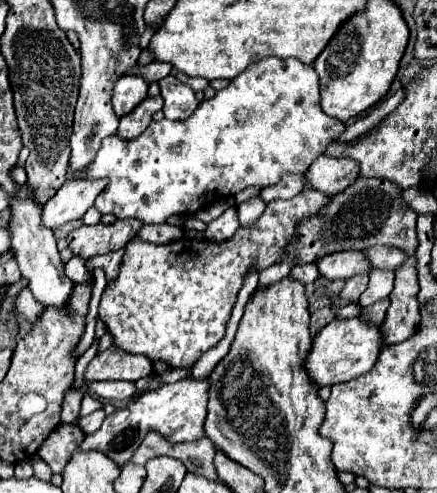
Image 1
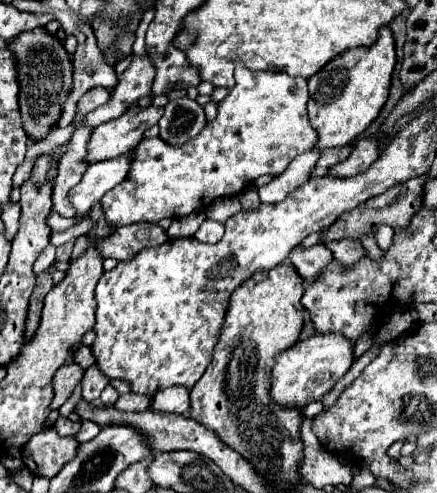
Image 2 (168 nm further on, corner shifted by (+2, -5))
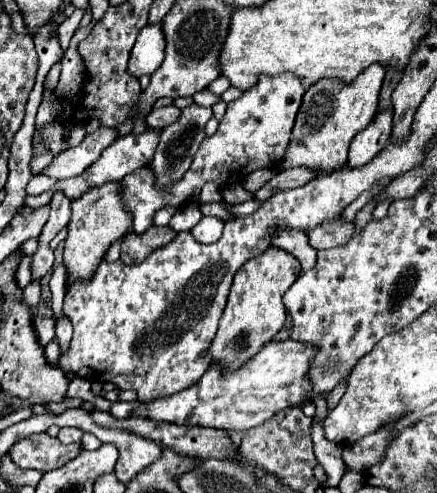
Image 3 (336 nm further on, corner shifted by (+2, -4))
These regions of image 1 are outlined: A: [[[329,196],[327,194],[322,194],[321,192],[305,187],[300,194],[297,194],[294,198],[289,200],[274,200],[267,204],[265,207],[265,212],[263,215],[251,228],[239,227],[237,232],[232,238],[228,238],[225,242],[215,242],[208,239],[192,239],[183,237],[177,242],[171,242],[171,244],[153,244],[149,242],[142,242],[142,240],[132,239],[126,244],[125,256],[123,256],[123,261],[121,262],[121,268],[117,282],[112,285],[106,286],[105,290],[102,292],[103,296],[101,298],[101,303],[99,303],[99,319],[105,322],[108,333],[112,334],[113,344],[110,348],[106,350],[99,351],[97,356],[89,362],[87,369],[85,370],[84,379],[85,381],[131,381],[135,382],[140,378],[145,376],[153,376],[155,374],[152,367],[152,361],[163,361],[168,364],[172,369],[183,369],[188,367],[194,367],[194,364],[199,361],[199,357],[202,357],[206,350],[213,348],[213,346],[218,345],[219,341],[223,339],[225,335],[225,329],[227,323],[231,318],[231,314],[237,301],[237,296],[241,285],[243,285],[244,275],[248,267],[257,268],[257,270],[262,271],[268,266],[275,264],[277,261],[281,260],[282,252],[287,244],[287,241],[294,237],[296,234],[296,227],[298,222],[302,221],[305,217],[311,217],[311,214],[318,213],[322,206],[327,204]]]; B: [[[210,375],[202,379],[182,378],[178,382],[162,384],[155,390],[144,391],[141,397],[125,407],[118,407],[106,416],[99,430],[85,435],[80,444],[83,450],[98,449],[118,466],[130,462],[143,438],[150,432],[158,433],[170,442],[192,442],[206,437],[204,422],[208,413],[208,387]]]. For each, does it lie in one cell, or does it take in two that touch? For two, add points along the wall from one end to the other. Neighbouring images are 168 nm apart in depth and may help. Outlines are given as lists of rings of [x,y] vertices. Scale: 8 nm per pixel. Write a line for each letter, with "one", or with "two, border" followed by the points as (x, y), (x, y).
A: two, border (113, 345), (117, 345), (131, 353), (143, 353), (152, 360)
B: one

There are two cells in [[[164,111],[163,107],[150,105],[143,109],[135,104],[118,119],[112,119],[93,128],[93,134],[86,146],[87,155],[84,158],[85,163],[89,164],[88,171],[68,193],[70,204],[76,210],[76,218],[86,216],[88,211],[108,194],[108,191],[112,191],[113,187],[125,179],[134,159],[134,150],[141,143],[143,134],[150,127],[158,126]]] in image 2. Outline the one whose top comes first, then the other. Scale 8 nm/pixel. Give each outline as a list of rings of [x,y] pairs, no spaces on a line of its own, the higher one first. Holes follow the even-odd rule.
[[[137,104],[129,107],[124,115],[93,128],[88,141],[85,163],[98,163],[118,157],[131,149],[135,150],[141,143],[143,134],[150,127],[158,126],[165,108],[150,105],[141,108]]]
[[[131,149],[118,157],[92,163],[88,167],[81,181],[68,193],[70,204],[76,210],[76,218],[86,216],[88,211],[92,210],[92,207],[108,194],[108,191],[112,191],[113,187],[125,179],[134,154],[134,150]]]

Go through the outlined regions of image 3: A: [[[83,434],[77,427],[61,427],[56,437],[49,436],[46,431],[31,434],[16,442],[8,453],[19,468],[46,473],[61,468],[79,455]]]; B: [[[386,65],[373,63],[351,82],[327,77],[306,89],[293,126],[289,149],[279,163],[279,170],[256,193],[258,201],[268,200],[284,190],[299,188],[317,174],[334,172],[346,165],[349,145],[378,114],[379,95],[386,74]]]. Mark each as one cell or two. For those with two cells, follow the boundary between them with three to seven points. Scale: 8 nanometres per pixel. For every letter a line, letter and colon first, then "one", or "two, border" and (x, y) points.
A: two, border (56, 436), (61, 442), (66, 444), (73, 441), (79, 442)
B: two, border (279, 170), (295, 166), (306, 166), (317, 173)

